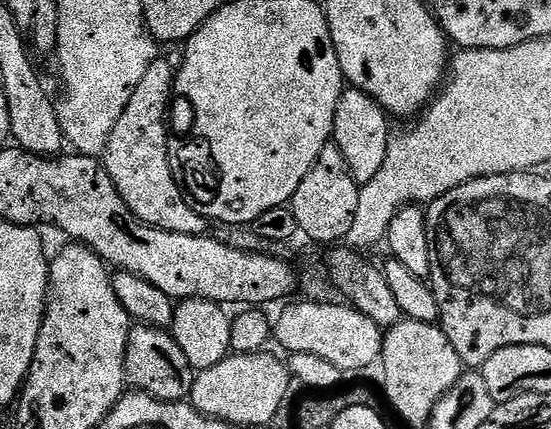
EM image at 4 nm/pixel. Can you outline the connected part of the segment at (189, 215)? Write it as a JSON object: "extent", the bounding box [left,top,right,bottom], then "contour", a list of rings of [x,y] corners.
{"extent":[101,58,208,236],"contour":[[[163,58],[151,63],[137,90],[133,90],[129,106],[125,106],[121,118],[117,118],[117,126],[113,126],[101,160],[121,198],[142,224],[152,224],[166,232],[201,236],[208,231],[208,221],[199,215],[185,195],[177,172],[175,176],[171,169],[171,148],[167,145],[167,103],[171,100],[171,92],[173,96],[176,75],[174,63],[171,65]]]}

